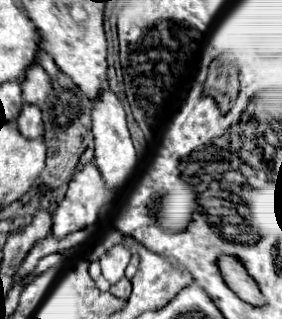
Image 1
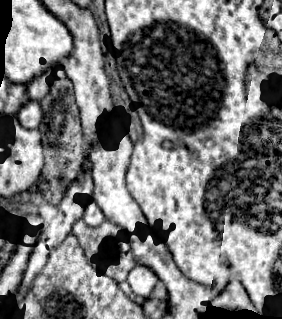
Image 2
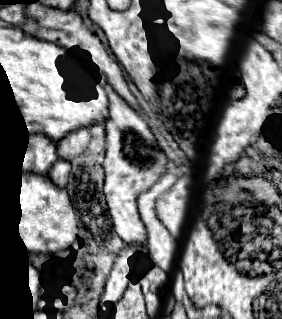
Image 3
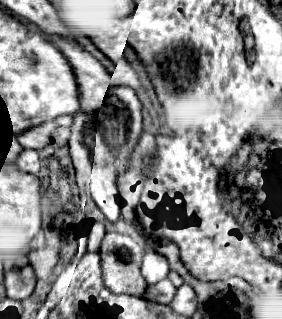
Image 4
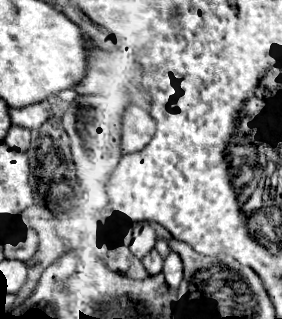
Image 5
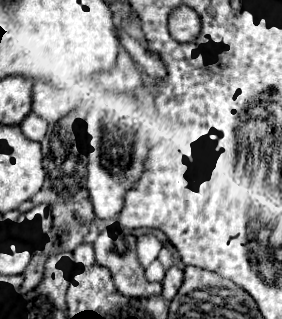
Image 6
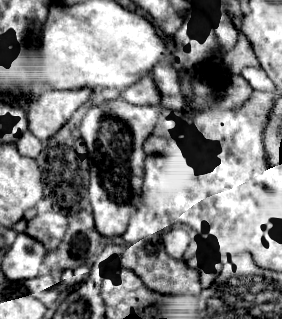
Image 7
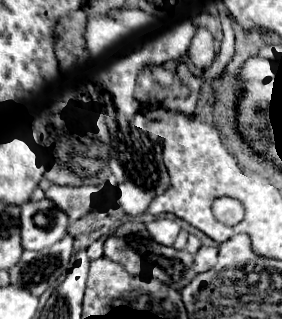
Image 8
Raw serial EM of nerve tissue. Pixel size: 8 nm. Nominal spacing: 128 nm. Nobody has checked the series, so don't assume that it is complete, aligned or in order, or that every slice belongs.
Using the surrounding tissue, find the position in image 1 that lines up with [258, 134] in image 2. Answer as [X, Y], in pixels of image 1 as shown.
[216, 147]

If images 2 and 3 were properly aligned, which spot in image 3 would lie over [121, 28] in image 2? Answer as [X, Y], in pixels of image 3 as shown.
[128, 63]

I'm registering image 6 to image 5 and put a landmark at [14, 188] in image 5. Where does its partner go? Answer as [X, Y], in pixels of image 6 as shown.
[21, 171]

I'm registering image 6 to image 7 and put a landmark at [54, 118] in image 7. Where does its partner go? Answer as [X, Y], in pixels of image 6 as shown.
[67, 109]

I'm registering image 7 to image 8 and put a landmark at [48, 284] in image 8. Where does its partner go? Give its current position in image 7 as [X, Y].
[69, 296]

